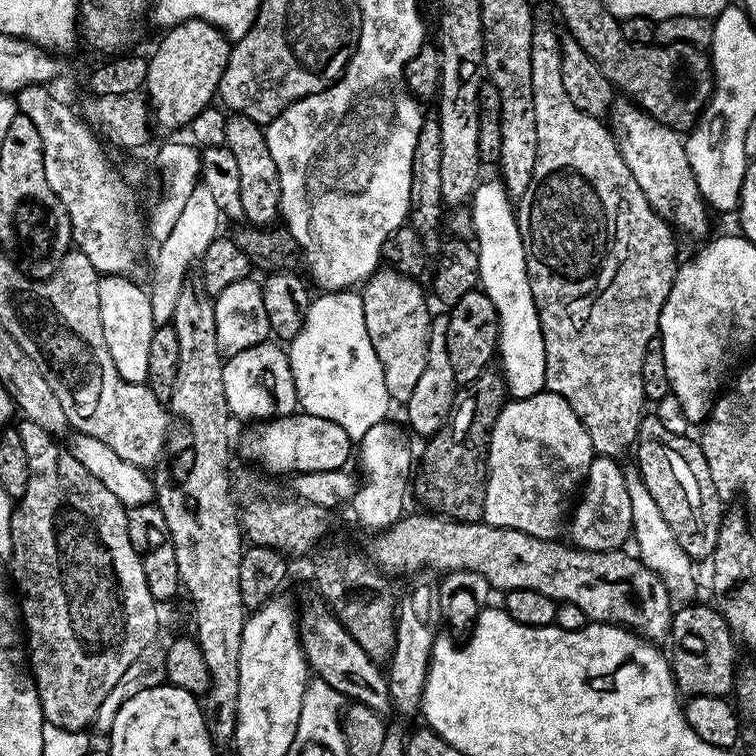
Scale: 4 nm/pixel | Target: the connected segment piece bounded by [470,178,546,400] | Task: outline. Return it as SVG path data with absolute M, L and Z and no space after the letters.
M487 180L477 184L470 199L472 228L476 231L474 247L480 263L479 287L490 298L490 302L494 302L494 310L498 310L500 315L498 368L504 378L504 387L511 399L521 400L545 391L546 346L534 294L530 290L524 243L520 228L516 225L514 201L504 189L503 180Z

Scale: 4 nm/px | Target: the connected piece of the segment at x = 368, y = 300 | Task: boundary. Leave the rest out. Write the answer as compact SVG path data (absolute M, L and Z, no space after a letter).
M384 266L364 281L360 292L366 314L366 334L370 334L370 346L374 346L378 362L382 362L386 390L393 401L408 401L426 367L433 313L428 312L428 300L420 289L420 283L419 279Z

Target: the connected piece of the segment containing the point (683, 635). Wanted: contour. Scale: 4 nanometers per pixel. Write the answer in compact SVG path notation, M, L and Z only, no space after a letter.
M687 603L673 611L670 633L672 679L675 680L677 689L688 698L693 696L727 697L733 691L738 671L738 663L736 664L738 644L721 612L715 607L707 608L706 605L700 603Z

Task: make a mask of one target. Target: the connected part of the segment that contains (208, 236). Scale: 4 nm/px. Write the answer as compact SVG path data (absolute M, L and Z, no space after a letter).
M203 182L197 184L192 190L183 211L180 214L171 235L159 243L158 246L158 274L150 287L149 296L151 298L151 320L153 328L161 328L164 325L172 323L174 309L178 304L178 296L187 283L188 270L190 264L201 259L205 250L210 246L210 242L218 238L218 228L222 223L222 217L214 198L211 197L211 191L206 188Z

